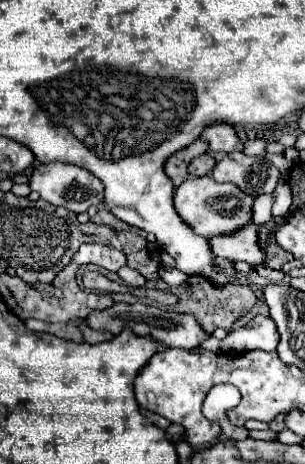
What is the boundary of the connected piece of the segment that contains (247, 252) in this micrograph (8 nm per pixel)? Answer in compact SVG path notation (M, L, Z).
M254 223L238 229L232 237L208 237L214 257L228 261L246 261L258 265L264 261L264 255L258 247L258 227Z

